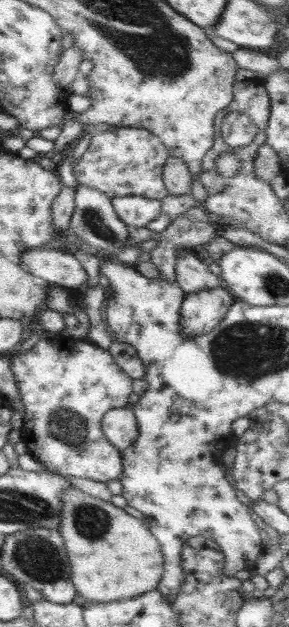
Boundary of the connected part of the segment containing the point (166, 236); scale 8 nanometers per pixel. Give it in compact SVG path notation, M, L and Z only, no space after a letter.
M180 214L174 221L171 221L171 224L162 232L151 231L144 226L129 226L130 237L128 237L128 243L125 247L130 247L132 245L138 245L138 242L143 240L155 239L158 241L156 247L150 252L151 261L156 265L162 274L164 280L168 282L176 282L175 267L176 267L176 253L177 250L182 247L191 247L199 248L204 243L212 241L212 237L216 239L218 236L216 234L217 228L209 225L206 222L202 221L191 221L190 217L186 214Z

